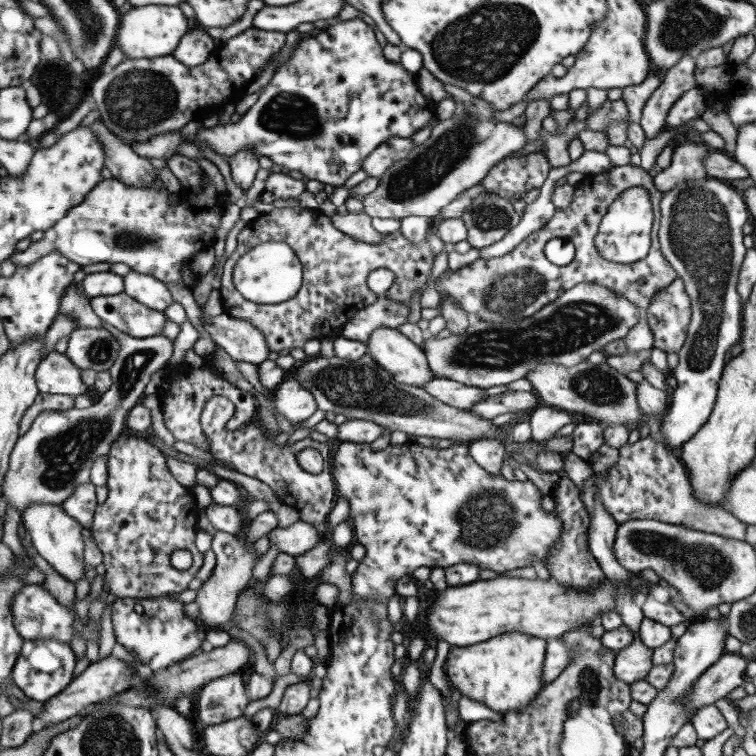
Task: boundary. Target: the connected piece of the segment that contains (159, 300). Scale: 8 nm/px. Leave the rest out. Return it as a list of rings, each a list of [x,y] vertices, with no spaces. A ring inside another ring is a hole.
[[[131,270],[123,276],[125,293],[152,310],[165,312],[173,303],[166,284],[150,275]]]

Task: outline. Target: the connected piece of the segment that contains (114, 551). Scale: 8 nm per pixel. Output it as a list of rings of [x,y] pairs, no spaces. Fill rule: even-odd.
[[[120,436],[108,453],[108,498],[96,507],[90,528],[97,548],[102,552],[102,562],[106,567],[104,577],[106,588],[114,595],[124,597],[159,597],[168,593],[181,593],[188,588],[190,580],[196,576],[203,564],[201,554],[194,544],[199,526],[203,525],[201,511],[197,507],[193,490],[176,481],[168,469],[168,461],[156,446],[142,438]],[[185,550],[192,553],[194,562],[188,570],[176,570],[171,566],[172,553]]]

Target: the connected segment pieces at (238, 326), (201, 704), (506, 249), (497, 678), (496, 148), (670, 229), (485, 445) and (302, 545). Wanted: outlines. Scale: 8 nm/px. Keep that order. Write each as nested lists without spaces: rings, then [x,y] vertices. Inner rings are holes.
[[[224,313],[218,316],[206,317],[203,314],[203,327],[212,340],[224,348],[226,354],[230,354],[233,360],[241,360],[242,362],[260,364],[269,358],[269,346],[264,335],[249,322],[232,318]]]
[[[239,671],[207,682],[196,702],[198,720],[213,725],[242,717],[250,702],[245,679],[246,674]]]
[[[554,172],[549,174],[544,184],[539,188],[538,198],[527,204],[521,220],[517,226],[509,230],[509,233],[502,240],[491,244],[490,246],[480,248],[480,257],[485,259],[504,256],[512,252],[527,236],[533,232],[542,229],[552,217],[554,217],[555,204],[551,201],[552,193],[555,189],[556,176]]]
[[[505,632],[484,642],[458,648],[451,646],[445,662],[445,673],[453,690],[494,712],[528,707],[545,687],[543,668],[547,640],[522,632]]]
[[[445,85],[445,92],[455,102],[454,117],[440,120],[430,134],[430,137],[419,146],[415,146],[409,156],[398,160],[381,176],[374,192],[363,199],[363,209],[371,219],[399,219],[406,216],[426,216],[437,220],[439,210],[458,198],[458,194],[476,186],[490,169],[504,159],[505,156],[526,145],[526,135],[523,126],[517,121],[497,122],[493,118],[495,108],[479,96],[474,96],[457,86]]]
[[[714,177],[706,179],[696,179],[696,180],[687,180],[674,185],[670,190],[662,193],[662,200],[660,202],[660,228],[658,231],[658,238],[661,248],[661,253],[664,255],[664,258],[670,263],[670,266],[676,271],[677,276],[679,276],[684,281],[685,291],[688,293],[688,296],[691,300],[692,307],[692,316],[689,324],[689,329],[687,330],[687,337],[682,345],[682,348],[679,350],[679,363],[678,366],[671,370],[669,375],[672,375],[676,378],[678,382],[678,387],[670,391],[669,405],[667,406],[666,415],[662,417],[660,421],[660,433],[662,435],[664,448],[668,448],[668,452],[672,452],[678,456],[684,444],[688,440],[692,439],[692,436],[696,435],[696,432],[700,431],[700,428],[703,428],[704,424],[709,420],[710,414],[714,408],[714,403],[717,397],[717,388],[718,381],[721,379],[722,373],[724,372],[724,366],[727,363],[730,357],[730,348],[734,344],[740,342],[743,326],[743,298],[738,294],[737,282],[739,277],[739,270],[742,266],[742,261],[744,260],[747,248],[743,243],[745,238],[742,227],[744,224],[748,223],[748,209],[746,203],[744,202],[744,197],[740,191],[735,189],[728,182],[715,179]]]
[[[481,439],[468,443],[469,454],[484,471],[501,475],[502,462],[507,455],[504,443],[498,439]]]
[[[299,519],[286,529],[276,527],[269,532],[268,538],[278,551],[295,558],[318,544],[319,532],[309,522]]]

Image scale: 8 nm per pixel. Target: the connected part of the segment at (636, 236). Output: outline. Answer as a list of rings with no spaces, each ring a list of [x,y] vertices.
[[[641,186],[625,190],[609,206],[608,212],[602,218],[596,236],[595,247],[600,256],[606,260],[620,264],[637,263],[644,259],[651,247],[650,231],[654,222],[652,203],[650,203],[649,192]]]

